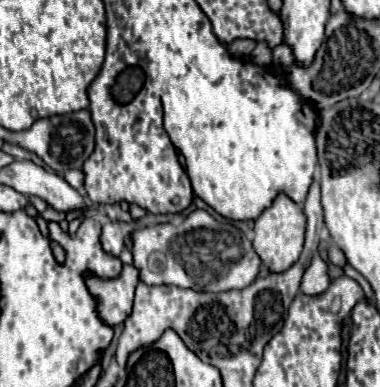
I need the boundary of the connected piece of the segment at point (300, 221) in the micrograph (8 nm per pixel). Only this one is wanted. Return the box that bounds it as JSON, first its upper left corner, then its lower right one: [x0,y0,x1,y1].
[253,193,307,273]

